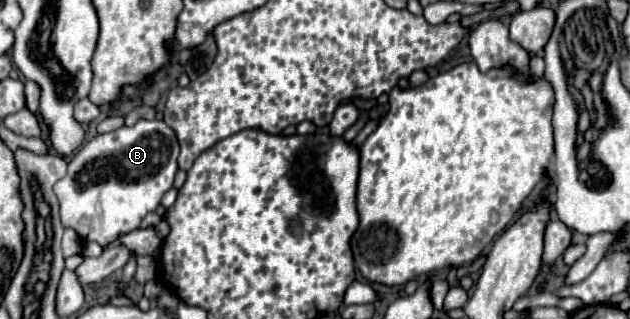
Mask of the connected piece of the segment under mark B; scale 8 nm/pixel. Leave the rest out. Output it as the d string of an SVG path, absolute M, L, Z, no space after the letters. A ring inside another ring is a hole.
M138 120L134 126L122 126L96 138L100 140L92 148L92 158L90 142L86 142L70 158L68 174L56 182L54 192L60 202L62 226L74 228L82 242L108 246L122 234L136 230L142 218L158 208L164 192L172 188L180 146L174 130L162 120ZM90 182L96 186L98 204L90 204Z

